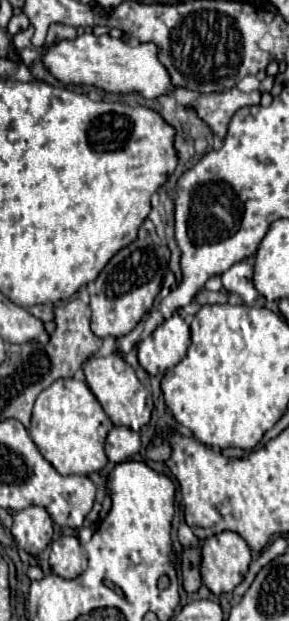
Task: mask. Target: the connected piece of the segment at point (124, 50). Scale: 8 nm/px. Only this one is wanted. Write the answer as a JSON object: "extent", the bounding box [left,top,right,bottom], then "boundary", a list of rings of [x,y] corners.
{"extent":[45,33,177,99],"boundary":[[[85,33],[73,41],[59,41],[47,49],[45,67],[63,83],[93,85],[109,93],[139,93],[145,99],[157,99],[159,95],[169,95],[177,89],[163,63],[159,63],[155,43],[129,45],[123,39],[113,39],[109,35],[97,37]]]}

